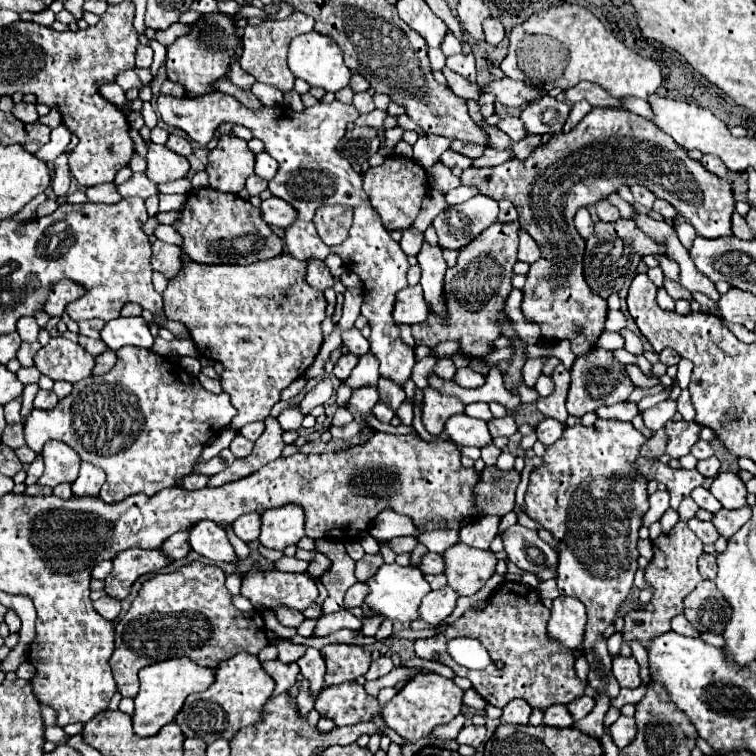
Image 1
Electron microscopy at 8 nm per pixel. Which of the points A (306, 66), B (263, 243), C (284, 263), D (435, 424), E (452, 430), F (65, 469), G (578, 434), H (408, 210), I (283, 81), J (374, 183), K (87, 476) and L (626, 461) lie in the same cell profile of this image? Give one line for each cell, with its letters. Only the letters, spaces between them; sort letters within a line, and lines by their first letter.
A
B
C
D
E
F
G L
H J
I
K

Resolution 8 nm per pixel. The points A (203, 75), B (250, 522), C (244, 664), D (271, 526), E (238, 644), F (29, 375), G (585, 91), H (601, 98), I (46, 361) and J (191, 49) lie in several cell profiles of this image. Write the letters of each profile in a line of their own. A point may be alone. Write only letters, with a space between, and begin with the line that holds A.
A J
B
C
D
E
F
G H
I

